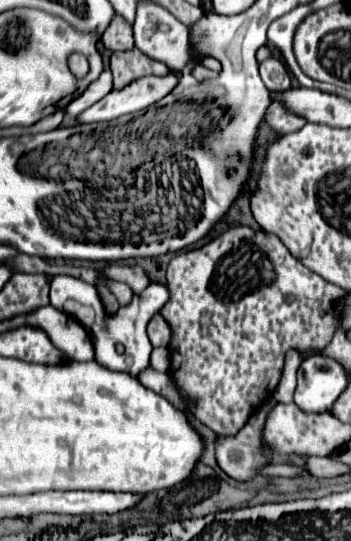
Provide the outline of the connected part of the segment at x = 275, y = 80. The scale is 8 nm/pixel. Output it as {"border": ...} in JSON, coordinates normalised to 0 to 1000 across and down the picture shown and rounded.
{"border":[[[761,109],[744,116],[744,146],[778,168],[812,168],[829,161],[829,139],[789,109]]]}

